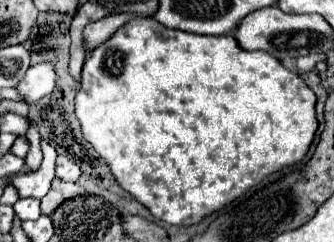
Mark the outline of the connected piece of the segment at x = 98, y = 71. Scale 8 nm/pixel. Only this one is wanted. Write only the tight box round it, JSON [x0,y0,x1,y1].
[75,18,315,226]

